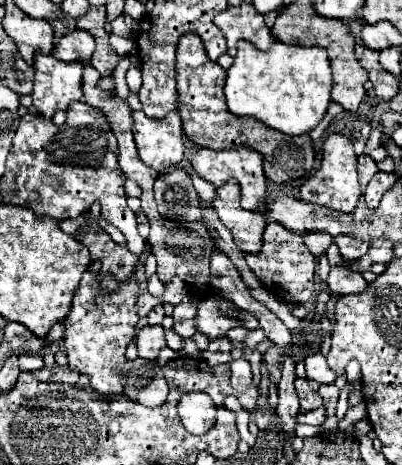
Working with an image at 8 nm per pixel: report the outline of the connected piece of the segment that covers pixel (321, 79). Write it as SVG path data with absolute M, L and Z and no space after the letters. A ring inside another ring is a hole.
M239 42L235 62L227 70L225 98L233 114L253 116L273 130L299 136L309 134L323 120L331 104L331 88L333 80L327 48L275 42L271 50L261 52L251 42Z

